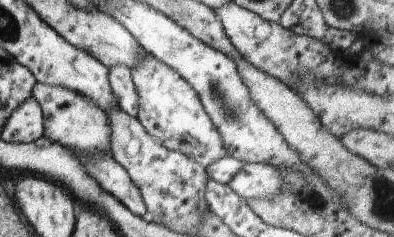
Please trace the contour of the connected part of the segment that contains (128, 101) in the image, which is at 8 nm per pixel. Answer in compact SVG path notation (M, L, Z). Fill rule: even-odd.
M117 64L109 67L109 86L116 96L118 106L125 111L128 116L135 117L138 114L139 96L135 90L135 84L128 66Z

